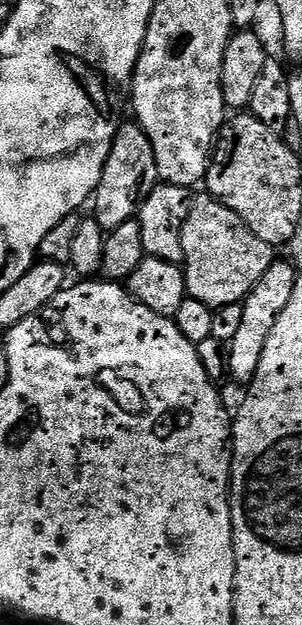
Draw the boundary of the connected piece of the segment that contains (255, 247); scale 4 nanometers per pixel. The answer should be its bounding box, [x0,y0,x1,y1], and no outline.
[182,195,278,307]

